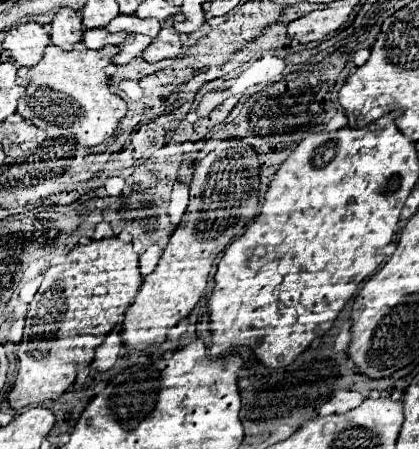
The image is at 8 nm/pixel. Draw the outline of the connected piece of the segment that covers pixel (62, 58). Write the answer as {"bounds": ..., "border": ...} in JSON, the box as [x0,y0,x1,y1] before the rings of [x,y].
{"bounds":[17,42,127,146],"border":[[[83,42],[73,50],[61,50],[53,44],[47,46],[39,64],[19,72],[25,96],[19,100],[17,112],[47,132],[47,136],[71,136],[81,146],[105,142],[127,114],[125,100],[111,92],[109,76],[105,74],[115,54],[119,54],[119,46],[105,46],[101,50],[89,50]]]}

